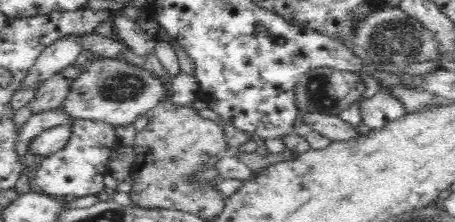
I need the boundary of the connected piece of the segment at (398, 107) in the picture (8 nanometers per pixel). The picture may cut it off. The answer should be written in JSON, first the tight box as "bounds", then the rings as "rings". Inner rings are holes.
{"bounds":[359,90,407,129],"rings":[[[380,90],[375,96],[363,99],[359,103],[363,124],[371,129],[380,129],[393,120],[399,120],[407,114],[405,107],[391,95],[391,90]]]}

